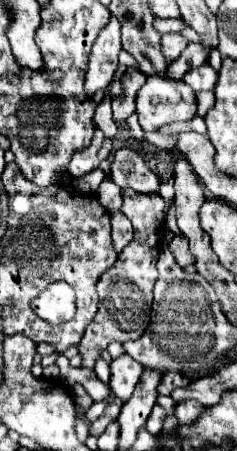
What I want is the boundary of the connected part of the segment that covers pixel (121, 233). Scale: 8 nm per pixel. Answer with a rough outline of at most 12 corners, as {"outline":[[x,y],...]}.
{"outline":[[121,211],[111,213],[113,247],[121,253],[133,227]]}

